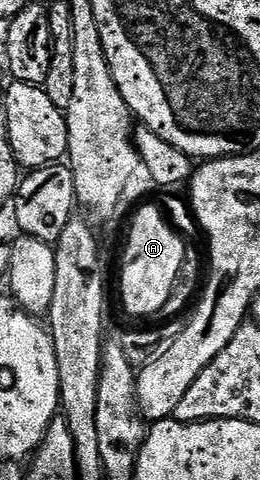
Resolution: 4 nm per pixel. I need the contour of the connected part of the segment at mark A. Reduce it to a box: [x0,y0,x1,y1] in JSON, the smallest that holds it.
[119,204,187,316]

